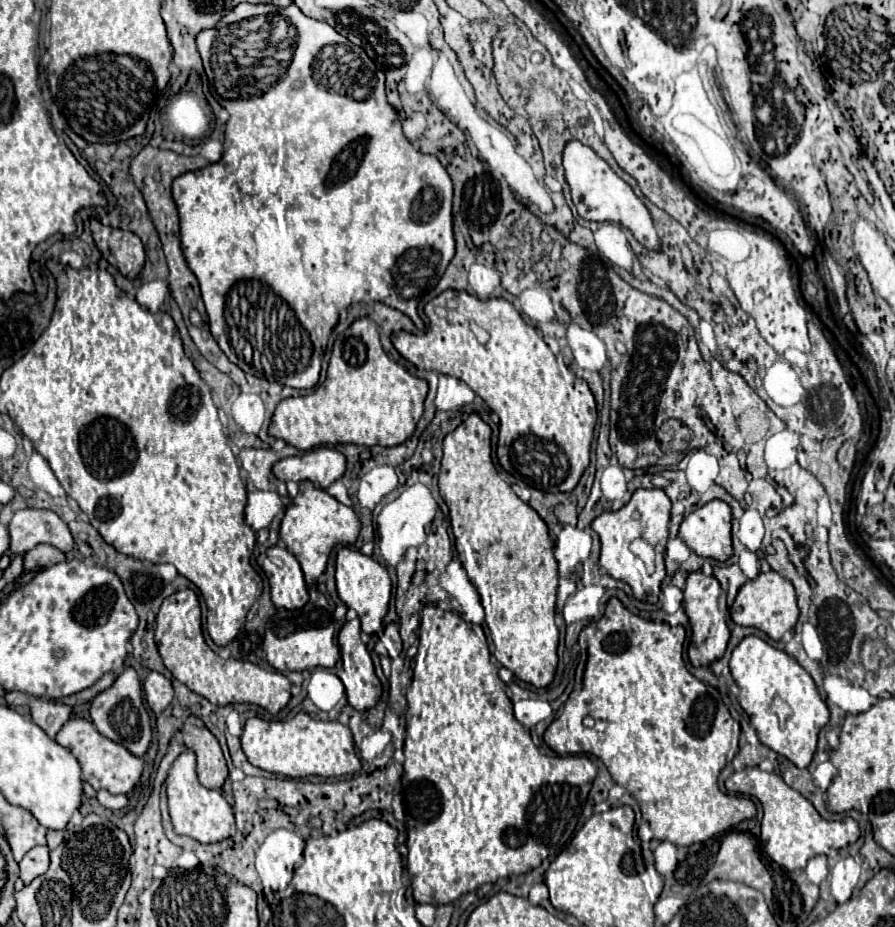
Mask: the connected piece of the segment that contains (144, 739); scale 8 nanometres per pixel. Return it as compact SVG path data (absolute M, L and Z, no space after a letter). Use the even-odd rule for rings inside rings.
M126 668L108 690L100 692L92 700L90 716L102 736L110 738L116 744L122 744L134 756L144 756L148 752L150 742L152 742L152 724L150 724L150 716L142 704L142 688L140 688L140 680L138 680L138 674L134 668Z

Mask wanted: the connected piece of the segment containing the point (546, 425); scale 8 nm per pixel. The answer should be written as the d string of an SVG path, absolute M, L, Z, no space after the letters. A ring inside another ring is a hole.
M446 290L446 292L442 292L440 296L436 296L434 300L430 300L430 302L424 306L424 310L426 310L426 316L428 316L428 320L430 320L430 328L428 328L424 334L418 334L418 336L416 336L416 334L410 334L410 332L396 332L396 334L392 336L392 344L396 346L396 350L398 350L406 360L410 360L416 368L436 370L436 372L440 372L440 374L448 374L448 376L454 376L454 378L466 382L466 384L488 404L488 408L494 410L494 412L500 416L500 436L498 436L496 454L498 454L500 466L502 466L506 472L510 472L516 480L522 480L526 486L536 488L536 490L542 490L542 492L570 492L570 490L574 490L574 486L578 484L582 472L584 472L586 466L590 464L590 444L592 444L594 426L596 426L596 418L598 418L598 414L596 414L596 402L594 396L592 396L592 392L590 392L590 388L588 388L588 384L586 384L584 380L576 378L576 375L571 372L561 356L557 357L552 354L552 350L550 350L548 344L544 342L544 338L542 338L540 334L536 334L536 332L538 332L537 329L534 326L530 326L530 324L526 324L526 322L522 320L522 316L518 314L518 310L516 310L508 300L504 300L504 298L492 298L492 300L482 302L482 300L478 300L476 296L470 296L470 294L464 292L464 290ZM470 320L474 320L480 328L488 330L490 340L488 340L486 344L480 344L480 342L476 340L474 332L470 330Z

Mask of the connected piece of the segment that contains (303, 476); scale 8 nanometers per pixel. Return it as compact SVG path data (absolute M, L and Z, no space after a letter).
M314 448L274 464L274 476L282 482L310 480L316 488L328 488L340 480L346 470L346 458L332 448Z

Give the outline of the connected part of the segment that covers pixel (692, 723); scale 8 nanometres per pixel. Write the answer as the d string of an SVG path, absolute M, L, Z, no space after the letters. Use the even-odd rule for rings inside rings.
M610 598L610 602L606 604L604 616L602 616L600 620L596 620L596 622L590 622L590 624L580 632L580 636L582 636L582 638L578 640L580 652L586 652L586 654L588 654L586 666L584 666L584 674L582 674L582 686L572 690L570 698L568 698L566 704L564 704L564 710L562 710L562 712L554 718L554 722L546 728L546 732L544 732L544 742L546 742L554 752L558 752L558 754L582 754L582 752L586 752L586 754L598 756L598 758L606 764L606 768L608 768L610 776L614 778L614 782L616 782L618 786L622 786L626 792L630 792L630 794L638 800L638 804L640 804L642 822L638 828L638 837L641 841L650 841L653 839L660 841L668 840L668 842L672 842L672 844L676 844L676 846L692 846L692 844L696 844L696 842L704 842L704 840L712 838L714 834L726 832L728 828L740 824L742 820L754 818L754 816L756 816L756 806L754 806L752 800L744 797L728 796L728 794L720 792L720 788L718 788L718 774L720 774L720 770L726 766L726 754L728 754L728 750L730 750L732 722L734 722L734 720L732 720L728 708L724 706L724 702L722 702L718 690L712 688L712 686L708 686L708 684L704 684L704 682L700 682L696 676L692 676L692 674L686 670L684 660L682 660L682 644L684 644L686 639L686 630L684 627L673 627L666 622L641 618L632 614L632 612L628 612L628 610L622 606L622 602L620 602L618 598ZM584 716L592 716L592 718L596 720L594 728L582 726Z

